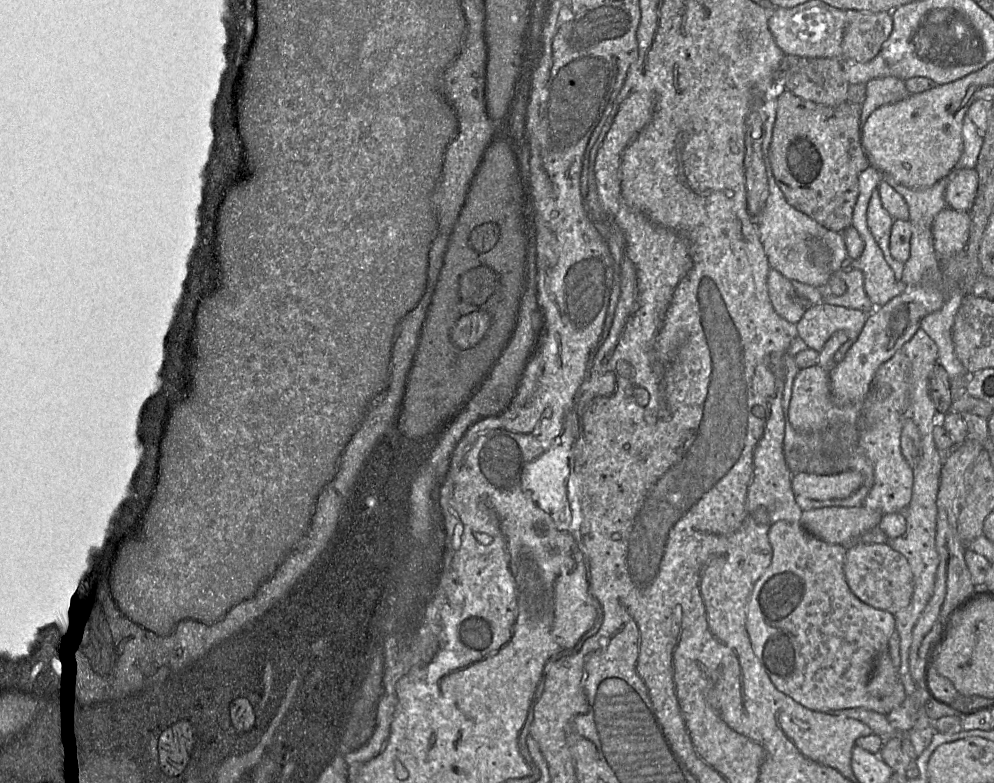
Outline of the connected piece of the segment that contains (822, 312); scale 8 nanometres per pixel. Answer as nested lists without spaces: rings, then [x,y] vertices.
[[[822,302],[809,305],[796,324],[798,336],[808,348],[821,352],[825,343],[837,331],[845,331],[847,339],[855,341],[860,335],[868,314]]]

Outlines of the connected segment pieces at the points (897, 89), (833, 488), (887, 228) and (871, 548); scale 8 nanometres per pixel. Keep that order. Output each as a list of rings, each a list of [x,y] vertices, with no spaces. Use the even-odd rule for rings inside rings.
[[[883,77],[866,83],[866,99],[861,105],[860,129],[877,108],[901,101],[910,95],[906,83],[897,77]]]
[[[854,470],[835,476],[798,473],[792,475],[791,483],[795,496],[815,500],[844,499],[860,489],[863,476]]]
[[[874,189],[867,210],[867,224],[876,243],[881,249],[885,261],[892,269],[898,283],[902,282],[903,264],[893,258],[889,250],[889,241],[893,218],[883,207],[878,189]]]
[[[851,544],[844,560],[851,592],[863,603],[895,615],[907,607],[913,593],[913,574],[907,559],[888,544]]]

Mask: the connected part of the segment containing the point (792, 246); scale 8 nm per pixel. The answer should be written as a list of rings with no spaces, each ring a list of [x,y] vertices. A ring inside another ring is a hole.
[[[766,93],[762,103],[764,112],[762,151],[768,181],[768,197],[763,210],[755,218],[756,225],[771,269],[778,271],[791,281],[796,280],[814,287],[821,287],[828,283],[831,273],[841,269],[842,262],[850,256],[843,233],[825,228],[805,213],[792,207],[775,181],[768,152],[776,118],[776,98],[777,93]],[[822,244],[825,244],[832,253],[832,260],[828,267],[818,267],[811,260],[813,249]]]

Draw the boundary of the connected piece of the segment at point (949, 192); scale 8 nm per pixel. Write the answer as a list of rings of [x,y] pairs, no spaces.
[[[953,168],[946,176],[945,201],[948,206],[970,211],[978,189],[978,175],[975,169]]]

